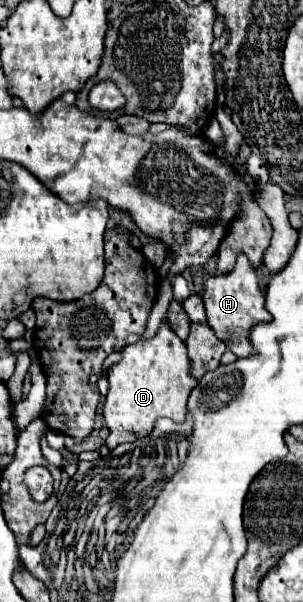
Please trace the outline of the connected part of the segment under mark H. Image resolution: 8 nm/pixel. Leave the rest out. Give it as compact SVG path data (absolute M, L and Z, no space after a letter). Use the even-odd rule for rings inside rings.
M244 254L238 256L236 268L230 274L216 274L204 282L202 300L206 306L208 326L214 330L216 338L222 340L230 352L238 358L248 358L254 354L254 348L250 344L250 330L260 324L268 322L272 316L264 308L264 292L258 286L258 274L250 266L248 258Z

